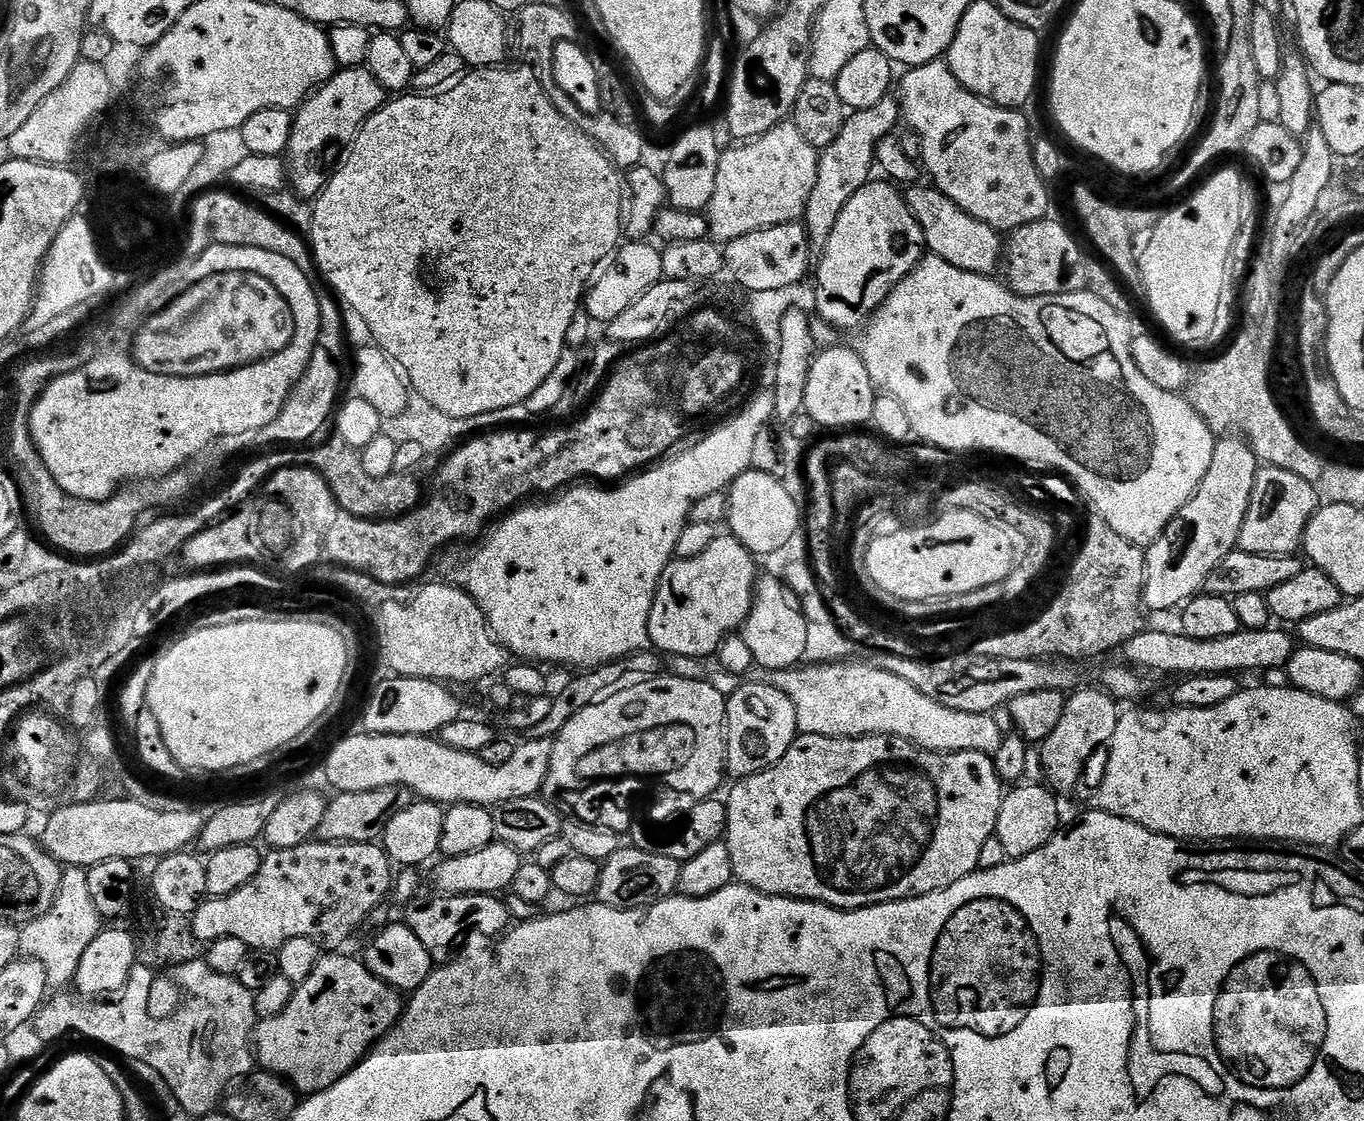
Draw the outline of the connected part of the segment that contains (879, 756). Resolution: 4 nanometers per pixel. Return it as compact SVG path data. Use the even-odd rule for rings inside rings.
M797 735L796 741L786 750L783 758L772 768L765 772L759 772L753 776L746 776L735 781L732 793L726 796L728 805L728 830L726 833L726 843L730 850L730 862L732 863L732 875L739 883L753 888L759 892L765 892L768 896L790 896L794 900L814 900L817 904L829 904L832 908L847 910L849 908L869 908L871 904L888 904L891 900L908 900L911 896L925 896L931 892L942 890L946 886L954 886L962 878L966 878L971 872L977 871L980 867L978 853L982 851L982 845L986 843L986 838L995 836L996 823L998 822L998 810L1002 810L1002 802L1006 795L1005 781L1000 779L996 772L996 762L993 757L981 752L925 752L922 748L917 748L909 740L903 740L897 736L806 736Z

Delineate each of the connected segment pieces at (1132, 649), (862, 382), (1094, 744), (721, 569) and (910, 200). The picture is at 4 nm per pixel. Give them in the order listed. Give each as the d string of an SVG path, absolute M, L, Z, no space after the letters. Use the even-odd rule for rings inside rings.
M1283 627L1245 628L1227 638L1210 638L1199 640L1183 634L1172 632L1140 632L1122 649L1123 663L1136 670L1148 672L1169 672L1175 678L1190 676L1222 676L1225 674L1241 674L1240 672L1257 672L1263 674L1271 668L1287 669L1293 652L1298 644L1291 631ZM1288 631L1288 632L1283 632ZM1145 668L1145 669L1144 669ZM1148 671L1148 672L1147 672Z
M828 346L815 353L810 366L810 379L806 381L804 411L821 429L852 430L855 424L867 425L871 421L878 389L872 383L859 351L855 347L836 347Z
M1099 687L1082 688L1073 691L1065 699L1062 718L1059 719L1054 734L1050 734L1050 738L1046 738L1038 748L1040 764L1044 767L1045 778L1043 779L1060 794L1070 791L1079 782L1080 775L1084 772L1084 763L1100 747L1101 751L1111 741L1116 723L1121 717L1121 713L1116 712L1117 701L1113 700L1107 692Z
M720 534L698 558L673 559L666 566L656 587L654 606L648 619L648 639L653 649L672 656L708 656L719 653L720 644L726 637L743 629L744 620L752 609L752 598L756 590L757 561L731 534Z
M924 182L917 183L909 187L903 195L904 201L910 206L910 214L914 214L918 226L922 226L927 251L931 255L950 262L950 266L958 266L962 270L979 276L992 276L1002 260L1001 233L986 222L966 214L935 186L925 184Z

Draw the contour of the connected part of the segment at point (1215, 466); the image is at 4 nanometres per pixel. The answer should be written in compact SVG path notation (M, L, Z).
M1224 434L1217 439L1214 446L1214 458L1210 458L1210 470L1206 470L1206 478L1202 478L1190 502L1186 502L1186 506L1178 510L1178 514L1166 526L1164 533L1155 542L1147 545L1144 554L1146 583L1142 604L1149 613L1150 611L1168 612L1176 607L1179 609L1203 589L1214 566L1218 566L1218 562L1222 562L1222 558L1226 558L1231 552L1237 551L1242 522L1246 518L1246 510L1250 506L1250 494L1254 490L1257 467L1258 461L1254 450L1243 435Z

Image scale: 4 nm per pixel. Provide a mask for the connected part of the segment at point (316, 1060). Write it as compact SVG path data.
M321 955L314 974L295 985L286 1010L256 1026L254 1056L259 1067L281 1076L300 1094L321 1092L338 1082L400 1021L401 993L370 974L363 959L340 955Z

